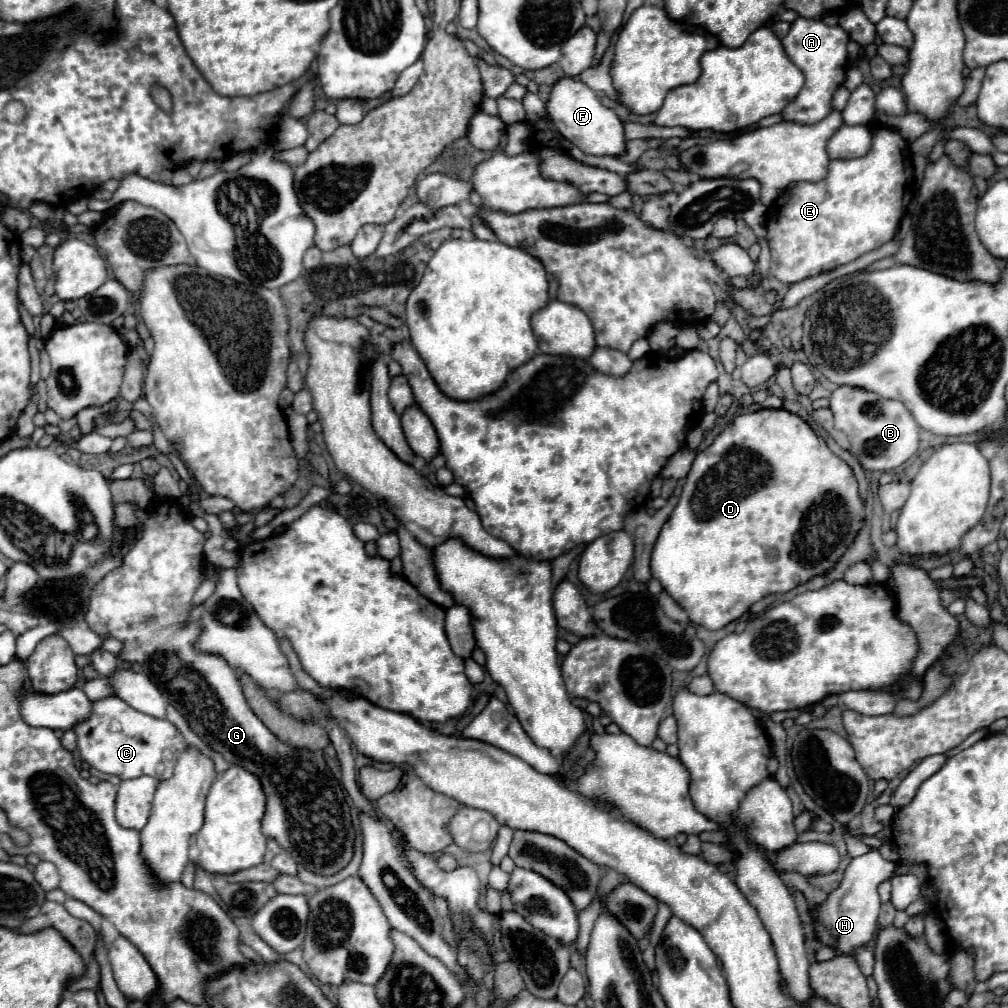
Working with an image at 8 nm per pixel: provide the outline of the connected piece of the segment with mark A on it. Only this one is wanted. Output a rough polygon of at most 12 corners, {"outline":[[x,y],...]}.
{"outline":[[802,16],[782,46],[806,82],[782,110],[814,124],[832,112],[850,38]]}

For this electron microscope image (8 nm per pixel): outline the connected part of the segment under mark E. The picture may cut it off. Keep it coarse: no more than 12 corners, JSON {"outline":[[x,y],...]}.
{"outline":[[874,126],[766,212],[770,274],[794,284],[892,240],[910,144]]}

